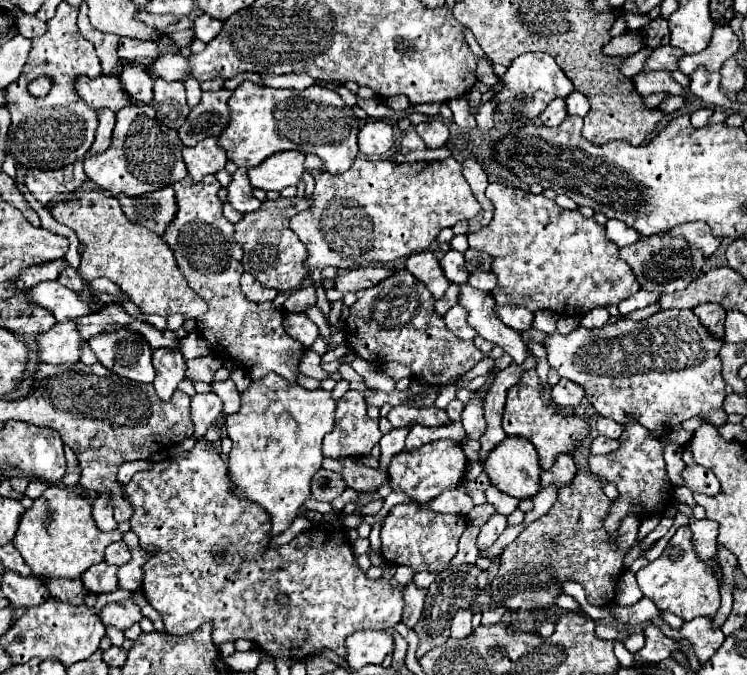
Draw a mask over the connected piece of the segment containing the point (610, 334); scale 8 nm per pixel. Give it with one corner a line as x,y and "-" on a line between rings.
665,310
639,322
617,320
615,324
593,330
579,326
567,336
553,332
547,336
543,346
547,350
549,366
555,368
561,378
585,388
585,398
595,406
595,410
619,424
627,416
633,416
647,430
667,432
673,424
685,422
693,416
701,416
713,426
719,426
727,420
727,414
723,412
725,380
721,378
719,358
723,340
709,336
693,310

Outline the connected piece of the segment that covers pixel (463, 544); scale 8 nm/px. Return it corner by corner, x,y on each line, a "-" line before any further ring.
471,524
465,528
465,532
463,532
463,536
461,536
461,540
459,540
459,552
457,552
457,556
453,558
453,562
451,562
449,568
455,568
455,566
465,564
465,562
473,564
473,562
477,560
477,556
479,556
477,534
479,534
479,528
473,528

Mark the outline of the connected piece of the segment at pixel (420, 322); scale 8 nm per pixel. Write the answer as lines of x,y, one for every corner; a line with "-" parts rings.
401,268
395,270
389,278
377,282
371,288
357,292
357,302
349,308
349,316
343,322
345,342
347,346
359,354
361,358
375,362
375,364
387,364
387,362
401,362
407,368
413,370
413,380
423,384
425,388
443,388
447,384
455,384
461,380
477,362
483,360
483,354
475,348
471,340
461,340
453,336
445,324
443,318
433,308
435,300
427,292
425,284
421,284
409,270

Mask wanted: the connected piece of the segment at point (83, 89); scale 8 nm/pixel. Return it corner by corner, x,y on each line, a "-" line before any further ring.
81,76
81,80
77,80
77,92
81,92
81,98
91,108
111,108
113,112
119,112
131,104
119,76
99,76
93,80

